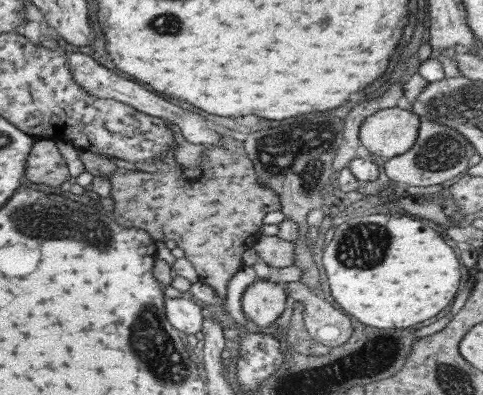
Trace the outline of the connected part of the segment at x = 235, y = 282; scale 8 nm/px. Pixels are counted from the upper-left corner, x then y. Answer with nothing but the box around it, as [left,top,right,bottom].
[225,266,256,325]

